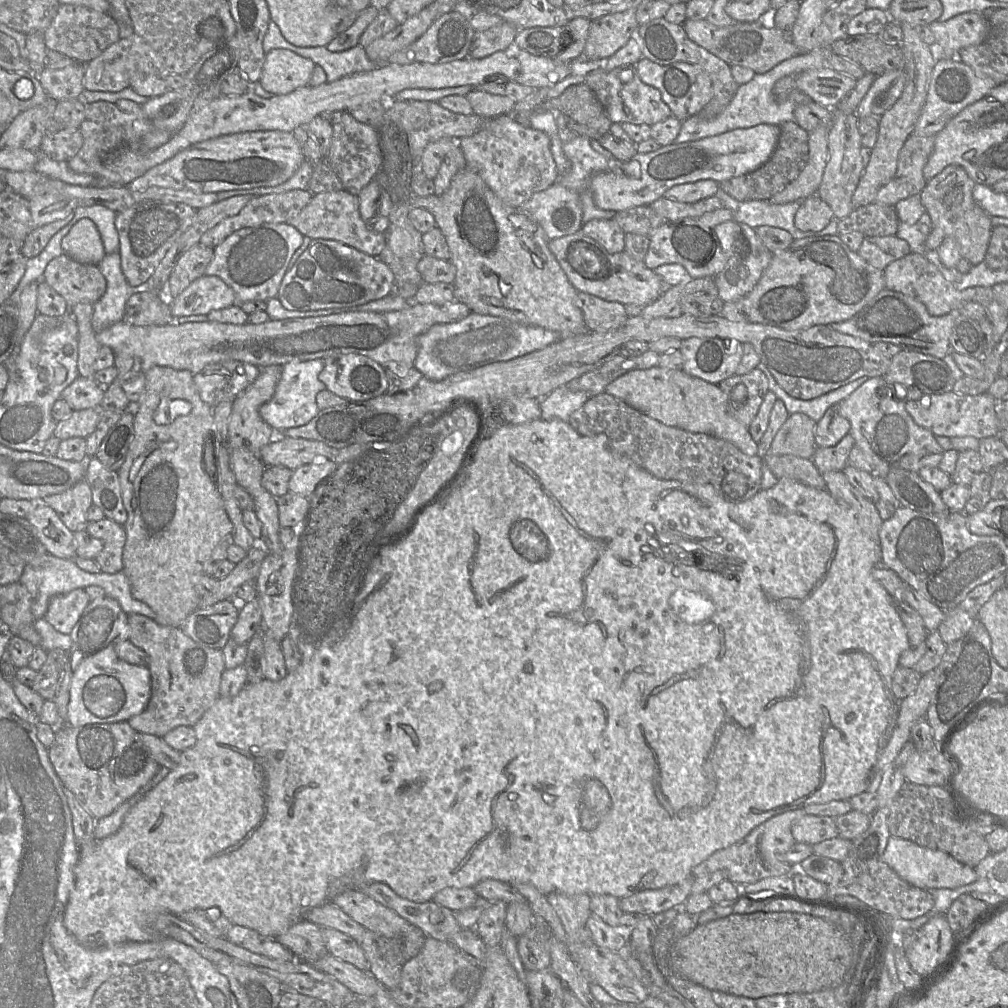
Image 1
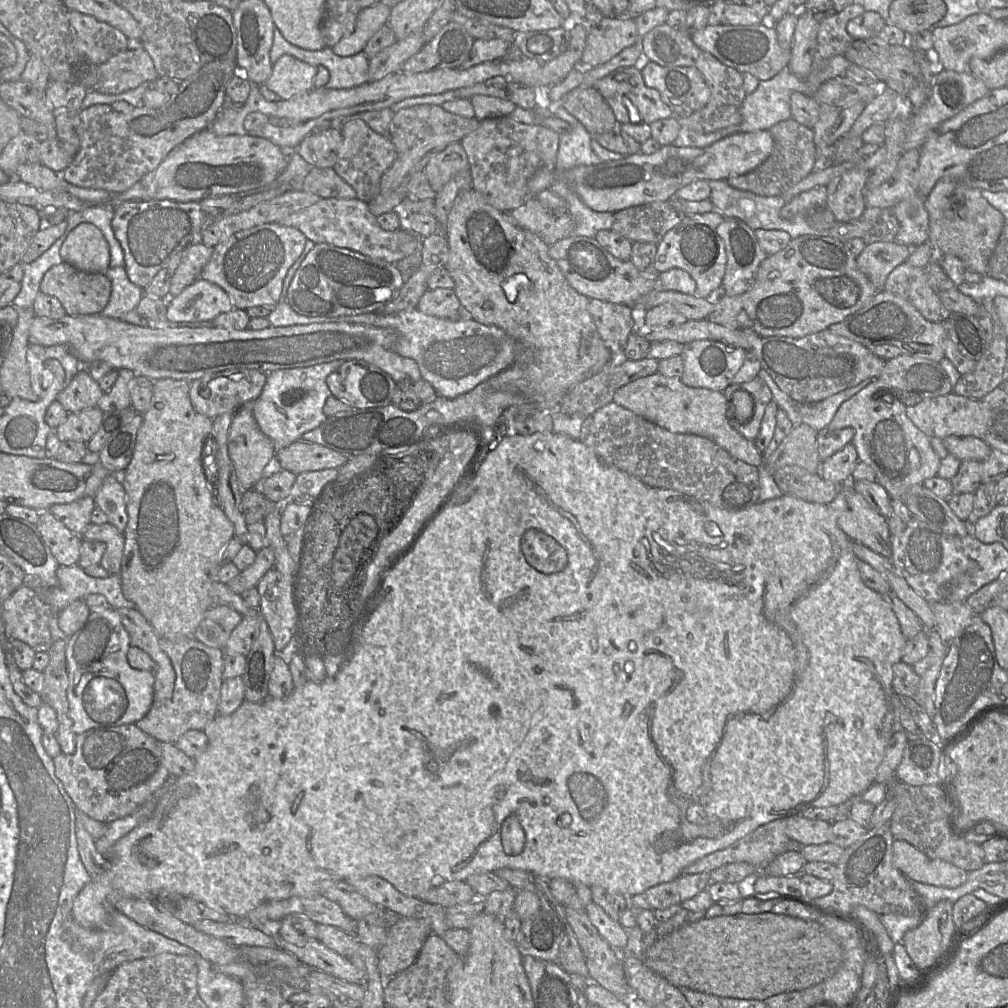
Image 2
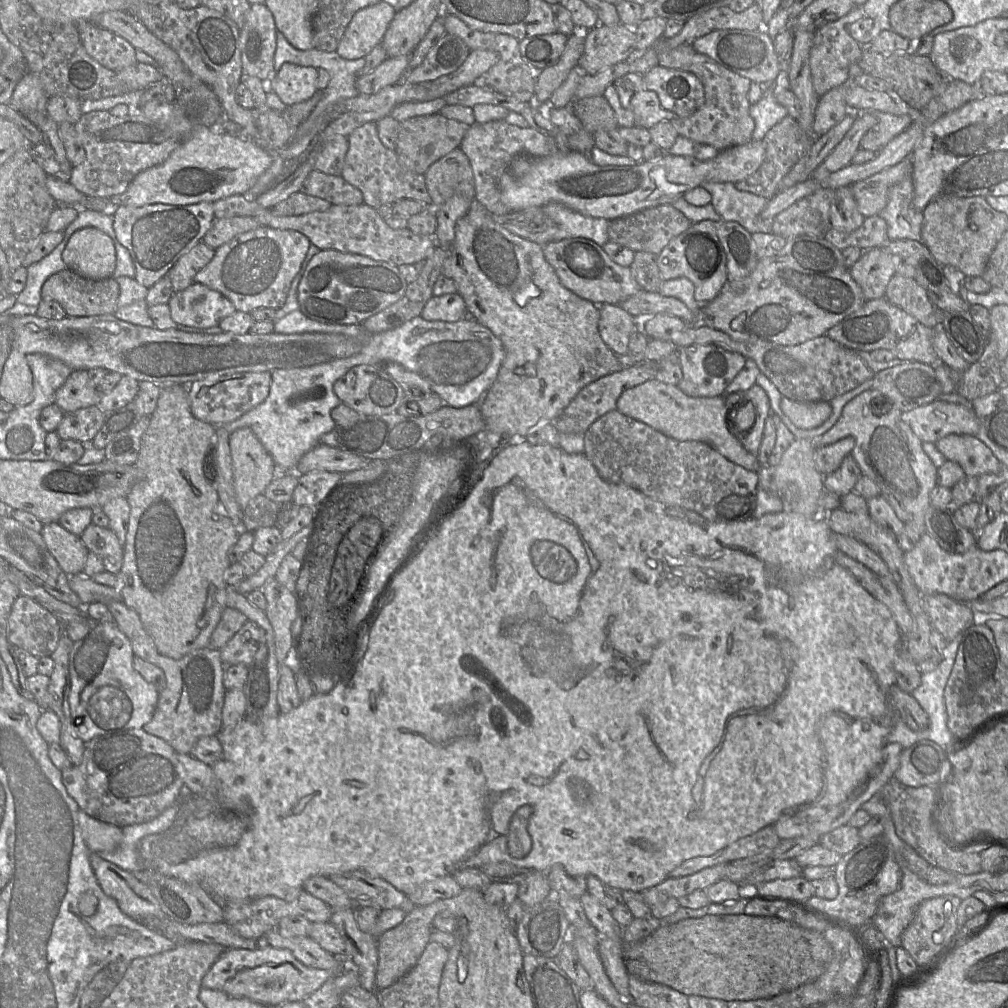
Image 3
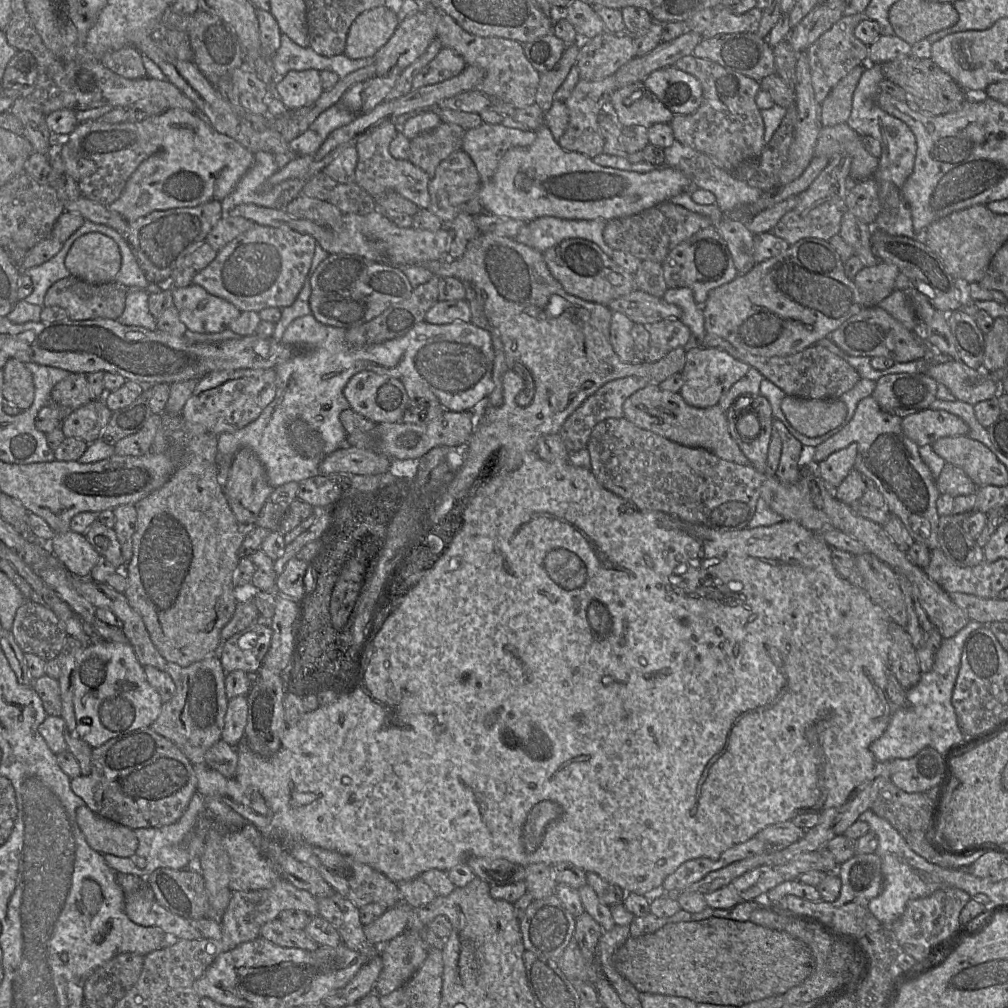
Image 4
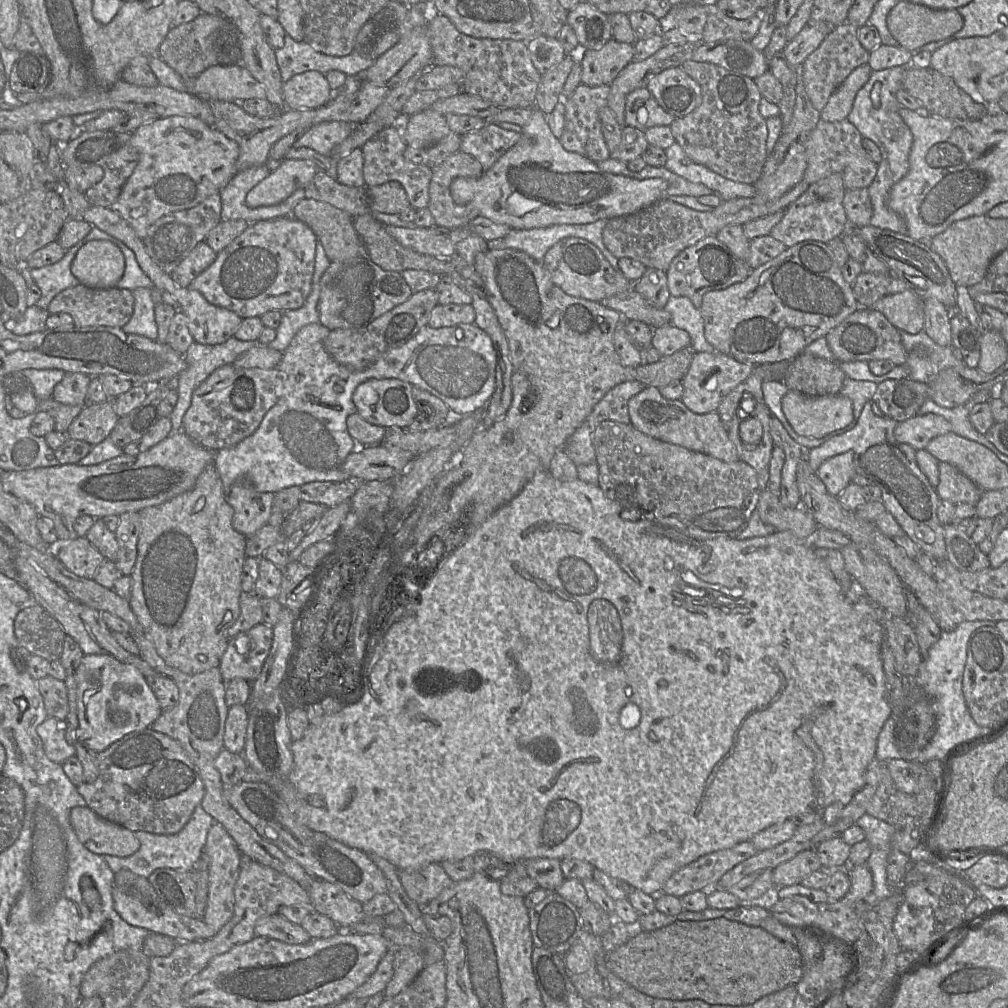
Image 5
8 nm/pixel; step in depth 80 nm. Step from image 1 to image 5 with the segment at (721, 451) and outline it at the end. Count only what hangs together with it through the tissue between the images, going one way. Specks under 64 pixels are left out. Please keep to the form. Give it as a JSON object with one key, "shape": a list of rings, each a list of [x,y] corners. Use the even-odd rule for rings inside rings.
{"shape":[[[602,421],[593,433],[593,446],[599,470],[598,485],[607,498],[621,505],[623,512],[631,508],[632,516],[627,520],[646,517],[700,540],[736,538],[747,526],[760,499],[757,473],[746,462],[724,462],[663,442],[640,432],[632,424]]]}

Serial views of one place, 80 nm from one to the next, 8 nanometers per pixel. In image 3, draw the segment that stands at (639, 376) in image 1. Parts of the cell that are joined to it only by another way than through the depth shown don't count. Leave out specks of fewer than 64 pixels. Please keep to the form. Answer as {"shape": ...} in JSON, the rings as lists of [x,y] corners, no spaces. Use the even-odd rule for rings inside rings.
{"shape":[[[653,378],[625,390],[617,400],[617,410],[676,440],[707,443],[728,460],[747,470],[758,472],[760,469],[758,456],[748,452],[729,431],[726,404],[722,396],[691,397],[677,385],[666,384]]]}

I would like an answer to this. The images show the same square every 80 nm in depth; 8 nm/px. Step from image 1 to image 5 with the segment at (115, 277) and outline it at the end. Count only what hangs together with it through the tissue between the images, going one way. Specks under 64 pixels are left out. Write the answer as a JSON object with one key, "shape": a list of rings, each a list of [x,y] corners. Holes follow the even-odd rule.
{"shape":[[[139,287],[132,291],[135,302],[129,322],[121,329],[126,334],[137,334],[151,340],[157,340],[158,327],[154,313],[154,291]]]}

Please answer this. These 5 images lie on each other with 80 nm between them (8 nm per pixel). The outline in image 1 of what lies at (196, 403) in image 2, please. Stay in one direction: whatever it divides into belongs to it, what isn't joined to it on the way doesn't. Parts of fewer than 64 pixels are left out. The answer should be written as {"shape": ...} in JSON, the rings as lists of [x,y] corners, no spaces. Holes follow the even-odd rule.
{"shape":[[[243,362],[243,368],[238,373],[227,374],[193,374],[193,381],[201,399],[210,407],[222,401],[231,401],[245,390],[259,375],[260,368]]]}

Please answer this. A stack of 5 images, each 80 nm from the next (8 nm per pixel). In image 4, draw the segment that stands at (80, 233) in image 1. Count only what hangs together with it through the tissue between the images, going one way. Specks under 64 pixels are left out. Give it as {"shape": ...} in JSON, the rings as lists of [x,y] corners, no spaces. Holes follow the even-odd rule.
{"shape":[[[90,232],[72,244],[65,266],[71,275],[87,283],[113,282],[121,267],[120,249],[109,236]]]}

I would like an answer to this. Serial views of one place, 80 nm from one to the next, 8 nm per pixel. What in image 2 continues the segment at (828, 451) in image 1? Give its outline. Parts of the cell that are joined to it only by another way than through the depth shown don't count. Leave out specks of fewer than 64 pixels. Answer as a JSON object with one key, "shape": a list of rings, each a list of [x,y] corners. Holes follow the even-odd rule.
{"shape":[[[851,442],[821,462],[820,476],[837,485],[847,484],[851,481],[858,461],[856,448]]]}

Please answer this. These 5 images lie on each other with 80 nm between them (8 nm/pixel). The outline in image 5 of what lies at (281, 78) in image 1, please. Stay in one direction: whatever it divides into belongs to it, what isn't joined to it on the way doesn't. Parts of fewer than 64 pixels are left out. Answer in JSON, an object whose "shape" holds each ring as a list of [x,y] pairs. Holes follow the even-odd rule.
{"shape":[[[306,71],[292,76],[283,83],[285,110],[316,109],[326,105],[334,92],[325,75],[319,71]]]}

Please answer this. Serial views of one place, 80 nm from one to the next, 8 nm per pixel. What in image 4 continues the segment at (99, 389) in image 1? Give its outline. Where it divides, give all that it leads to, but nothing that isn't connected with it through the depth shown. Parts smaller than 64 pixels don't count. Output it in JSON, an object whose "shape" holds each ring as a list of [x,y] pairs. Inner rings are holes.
{"shape":[[[70,373],[58,382],[51,392],[51,403],[56,406],[76,409],[92,400],[87,374]]]}

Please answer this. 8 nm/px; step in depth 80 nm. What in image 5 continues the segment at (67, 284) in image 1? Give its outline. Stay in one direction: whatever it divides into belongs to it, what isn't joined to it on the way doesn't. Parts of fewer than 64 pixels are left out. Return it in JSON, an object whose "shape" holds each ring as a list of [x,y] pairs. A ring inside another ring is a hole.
{"shape":[[[80,283],[57,294],[46,309],[49,314],[62,312],[70,314],[74,325],[78,327],[109,326],[122,328],[132,317],[134,302],[133,293],[129,289],[117,287],[93,289]]]}

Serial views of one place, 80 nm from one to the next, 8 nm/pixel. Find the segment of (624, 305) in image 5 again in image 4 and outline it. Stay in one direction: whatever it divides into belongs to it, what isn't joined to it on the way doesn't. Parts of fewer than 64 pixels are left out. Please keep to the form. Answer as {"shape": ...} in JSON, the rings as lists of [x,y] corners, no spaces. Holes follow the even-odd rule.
{"shape":[[[641,290],[612,300],[607,305],[612,312],[625,314],[634,323],[650,325],[665,319],[680,319],[682,309]]]}

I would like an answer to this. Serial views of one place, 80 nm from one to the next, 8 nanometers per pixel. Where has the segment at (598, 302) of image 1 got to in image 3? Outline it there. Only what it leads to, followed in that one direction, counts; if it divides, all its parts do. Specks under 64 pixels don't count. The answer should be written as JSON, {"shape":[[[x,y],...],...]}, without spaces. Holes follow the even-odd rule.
{"shape":[[[618,304],[598,306],[600,311],[598,328],[601,338],[626,366],[636,364],[628,355],[628,342],[631,333],[637,327],[637,319]]]}

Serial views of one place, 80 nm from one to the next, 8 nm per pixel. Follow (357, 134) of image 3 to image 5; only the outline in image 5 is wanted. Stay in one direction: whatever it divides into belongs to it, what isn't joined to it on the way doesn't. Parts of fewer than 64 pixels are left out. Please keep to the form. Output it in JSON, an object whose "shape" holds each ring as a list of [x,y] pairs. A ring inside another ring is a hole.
{"shape":[[[398,125],[386,127],[368,140],[361,147],[364,158],[365,188],[372,188],[387,182],[399,182],[413,208],[416,210],[427,208],[433,169],[424,164],[415,164],[407,160],[404,155],[407,146],[403,139],[402,130]]]}

